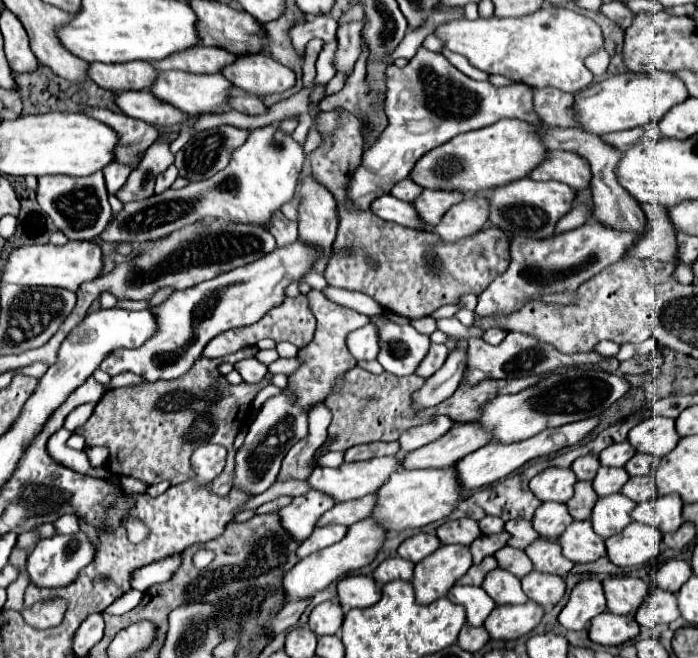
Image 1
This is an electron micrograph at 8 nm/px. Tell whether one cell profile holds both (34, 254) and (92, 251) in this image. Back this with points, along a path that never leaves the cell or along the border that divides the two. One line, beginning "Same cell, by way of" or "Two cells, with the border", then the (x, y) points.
Same cell, by way of (35, 253)

